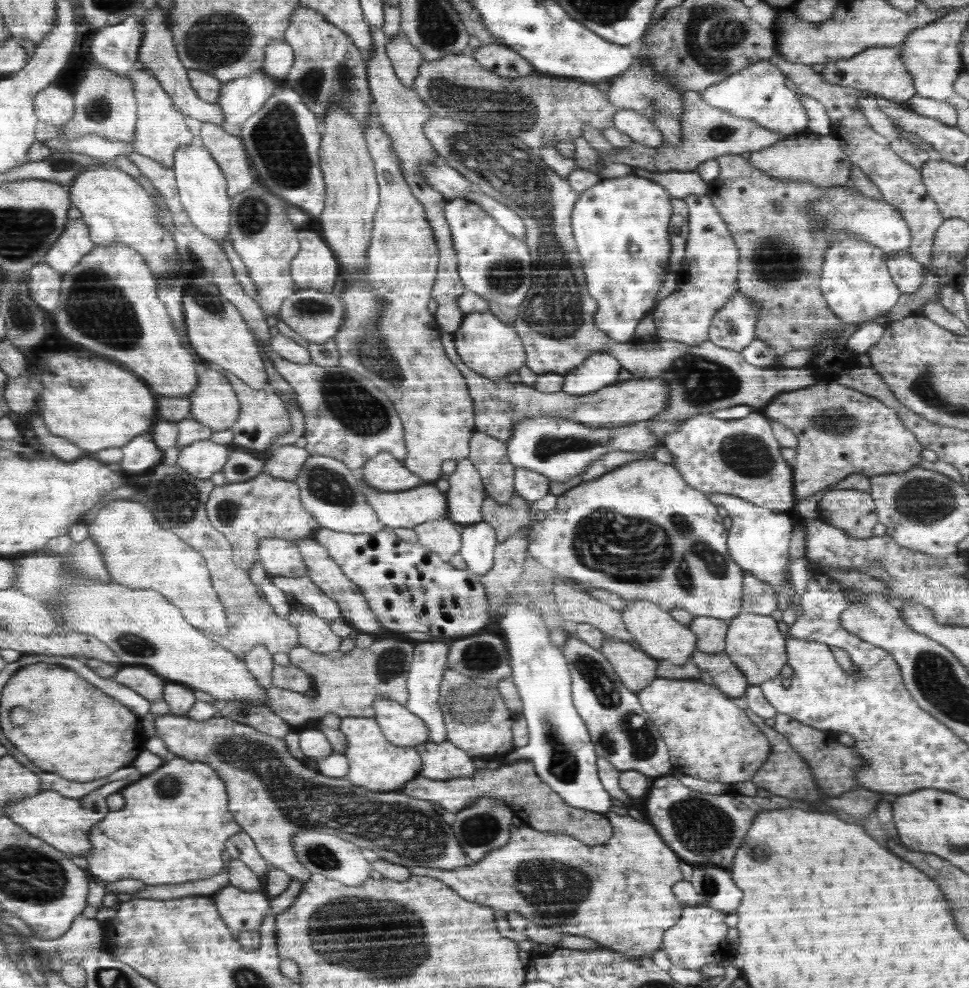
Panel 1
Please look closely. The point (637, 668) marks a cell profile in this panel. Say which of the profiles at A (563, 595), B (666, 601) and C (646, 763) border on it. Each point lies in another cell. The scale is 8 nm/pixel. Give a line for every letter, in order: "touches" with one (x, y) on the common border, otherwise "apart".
A: touches (620, 639)
B: apart
C: touches (615, 673)

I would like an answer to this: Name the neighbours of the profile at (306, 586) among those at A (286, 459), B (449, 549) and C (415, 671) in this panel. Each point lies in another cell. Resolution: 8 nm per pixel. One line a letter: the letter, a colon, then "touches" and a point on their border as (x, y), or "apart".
A: apart
B: apart
C: apart

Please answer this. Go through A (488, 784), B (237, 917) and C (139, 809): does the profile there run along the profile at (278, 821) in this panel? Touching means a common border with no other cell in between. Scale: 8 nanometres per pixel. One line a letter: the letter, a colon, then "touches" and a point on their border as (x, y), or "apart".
A: touches (414, 798)
B: apart
C: touches (222, 778)

